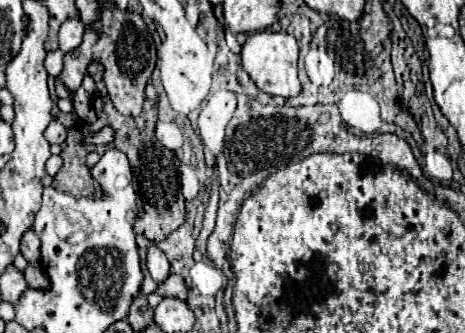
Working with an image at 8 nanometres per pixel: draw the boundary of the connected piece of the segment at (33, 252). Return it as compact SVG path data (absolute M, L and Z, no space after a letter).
M28 230L22 236L20 250L22 250L22 256L26 258L28 264L40 264L40 238L34 234L34 230Z

